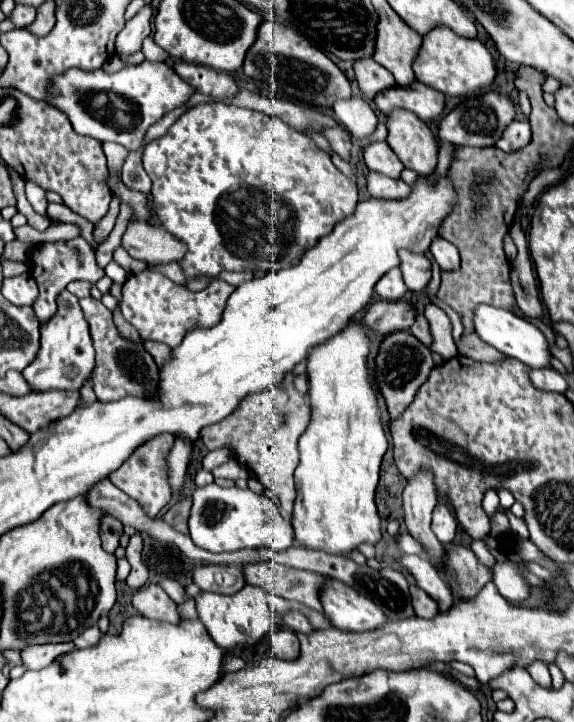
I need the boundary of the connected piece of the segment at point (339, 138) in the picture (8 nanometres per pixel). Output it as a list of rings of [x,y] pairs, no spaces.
[[[335,126],[335,128],[325,128],[323,130],[327,140],[331,142],[333,152],[337,152],[343,160],[351,160],[351,152],[353,152],[353,142],[349,132],[343,126]]]

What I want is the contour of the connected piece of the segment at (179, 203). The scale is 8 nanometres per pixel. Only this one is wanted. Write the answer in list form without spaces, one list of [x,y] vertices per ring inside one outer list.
[[[203,102],[189,108],[165,136],[147,144],[143,166],[153,180],[153,212],[173,236],[187,244],[181,266],[189,280],[199,274],[215,276],[223,270],[275,272],[291,268],[357,206],[357,186],[333,166],[331,156],[313,138],[293,130],[279,118],[225,102]]]

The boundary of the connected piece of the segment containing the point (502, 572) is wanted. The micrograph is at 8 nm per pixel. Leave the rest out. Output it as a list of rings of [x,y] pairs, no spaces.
[[[513,562],[495,564],[495,568],[493,568],[493,582],[495,582],[495,586],[511,602],[523,600],[523,598],[529,596],[529,586],[519,576],[521,568],[523,568],[521,564],[513,564]]]

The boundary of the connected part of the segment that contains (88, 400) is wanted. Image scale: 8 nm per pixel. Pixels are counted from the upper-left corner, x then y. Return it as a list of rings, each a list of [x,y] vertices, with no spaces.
[[[92,372],[87,377],[87,380],[85,380],[81,390],[81,404],[79,407],[84,407],[87,405],[90,405],[91,403],[95,402],[97,400],[97,397],[93,391],[93,384],[91,380]]]

